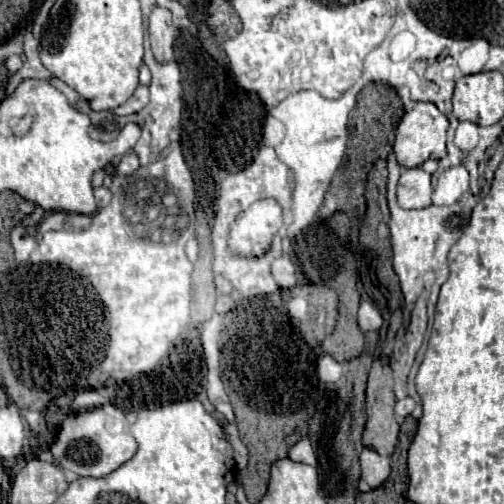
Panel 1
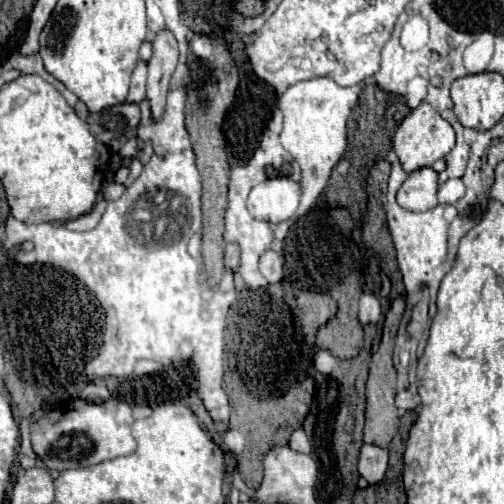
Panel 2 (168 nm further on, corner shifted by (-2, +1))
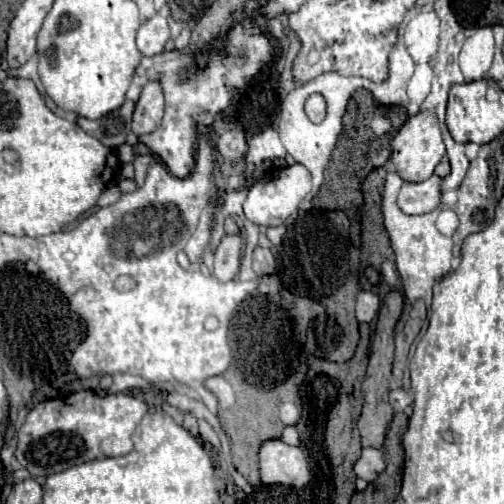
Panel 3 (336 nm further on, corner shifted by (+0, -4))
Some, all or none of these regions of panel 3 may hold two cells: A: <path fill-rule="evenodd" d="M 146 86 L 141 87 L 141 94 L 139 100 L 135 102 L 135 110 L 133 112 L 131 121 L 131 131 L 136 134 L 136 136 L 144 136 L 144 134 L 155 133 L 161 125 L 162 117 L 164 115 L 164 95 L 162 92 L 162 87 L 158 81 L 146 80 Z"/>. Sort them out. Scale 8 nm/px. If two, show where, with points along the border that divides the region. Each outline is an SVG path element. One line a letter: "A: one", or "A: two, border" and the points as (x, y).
A: one

